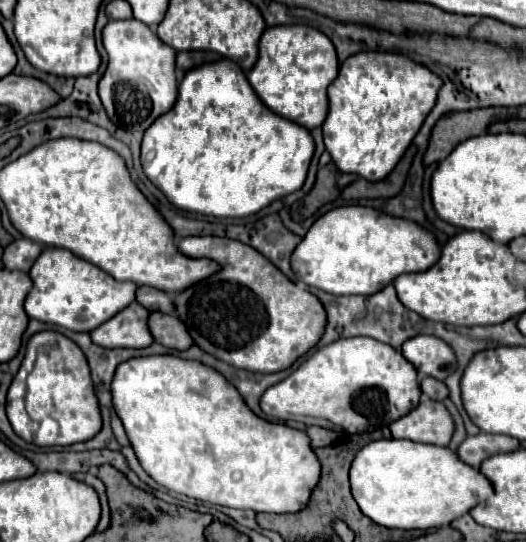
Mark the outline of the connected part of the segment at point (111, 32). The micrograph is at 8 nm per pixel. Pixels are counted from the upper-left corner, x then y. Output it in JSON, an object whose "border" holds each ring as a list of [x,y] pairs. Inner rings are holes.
{"border":[[[137,19],[109,21],[103,29],[103,45],[109,55],[107,71],[99,81],[99,97],[109,119],[129,133],[145,133],[147,127],[163,113],[167,113],[177,99],[177,77],[175,77],[175,51],[167,47],[149,27],[143,27]]]}

